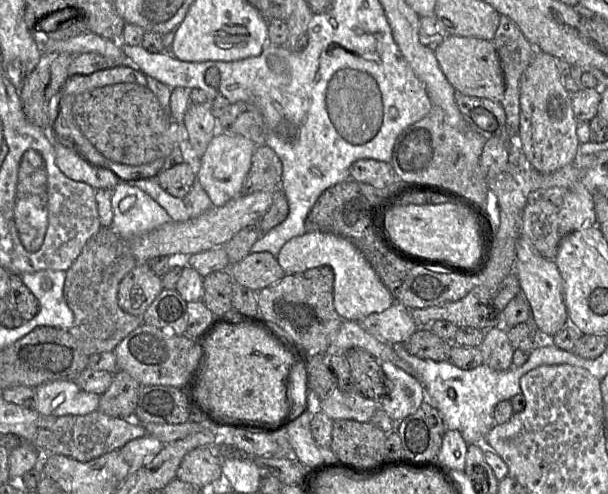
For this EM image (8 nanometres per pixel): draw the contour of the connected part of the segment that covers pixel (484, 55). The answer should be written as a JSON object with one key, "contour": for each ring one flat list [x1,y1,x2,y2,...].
{"contour":[[447,35,434,51,438,64,455,91,500,102,504,95,504,75,491,41]]}

